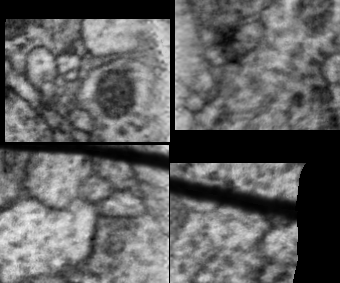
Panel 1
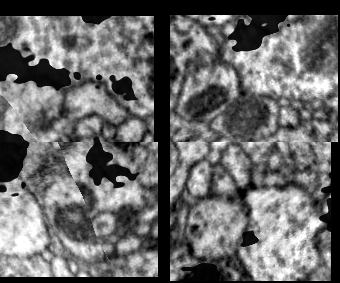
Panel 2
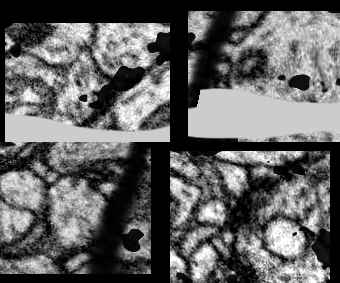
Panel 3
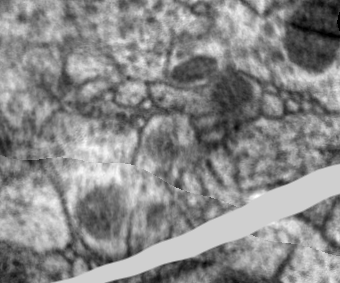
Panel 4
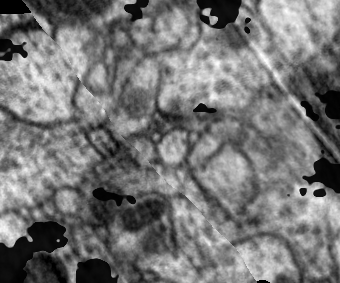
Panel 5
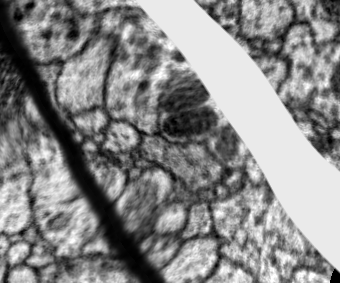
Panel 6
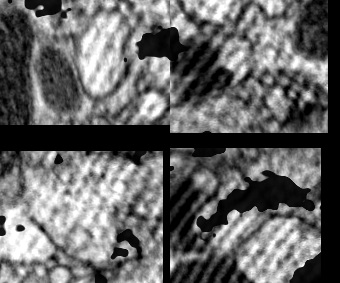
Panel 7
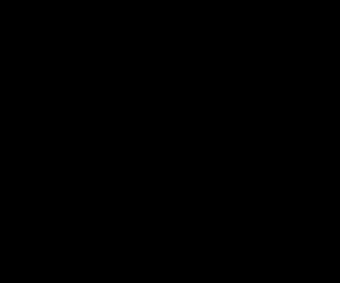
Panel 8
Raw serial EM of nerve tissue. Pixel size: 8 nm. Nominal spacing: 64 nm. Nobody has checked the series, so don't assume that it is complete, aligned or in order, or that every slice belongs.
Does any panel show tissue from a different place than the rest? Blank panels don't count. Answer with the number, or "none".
3

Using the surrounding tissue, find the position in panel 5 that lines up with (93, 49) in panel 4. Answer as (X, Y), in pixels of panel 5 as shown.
(221, 192)

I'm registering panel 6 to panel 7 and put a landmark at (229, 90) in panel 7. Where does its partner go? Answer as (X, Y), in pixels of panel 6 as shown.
(209, 137)

